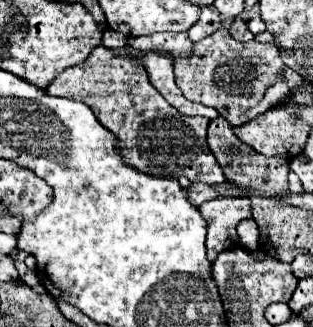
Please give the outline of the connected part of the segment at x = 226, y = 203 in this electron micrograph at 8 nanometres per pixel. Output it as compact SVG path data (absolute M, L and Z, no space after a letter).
M216 196L198 208L208 222L206 250L208 260L214 262L220 250L230 248L230 242L238 242L236 226L240 220L250 218L250 200L246 196Z

